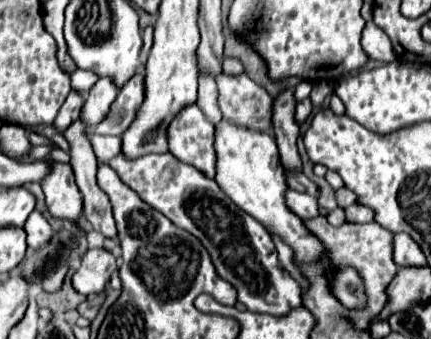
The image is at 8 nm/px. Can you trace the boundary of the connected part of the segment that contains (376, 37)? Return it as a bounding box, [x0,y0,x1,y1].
[361,21,395,63]

